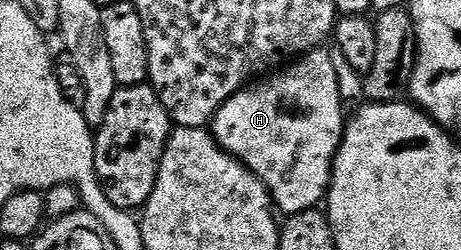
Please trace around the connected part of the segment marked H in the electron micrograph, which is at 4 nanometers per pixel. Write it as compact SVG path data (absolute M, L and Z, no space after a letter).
M323 47L313 48L311 52L293 59L287 66L268 74L273 76L265 80L257 79L252 82L257 84L249 83L241 88L220 107L210 125L217 142L237 160L247 164L272 193L275 207L288 216L316 208L319 200L321 203L327 197L328 185L332 183L332 163L336 160L336 151L340 149L344 137L346 115L344 104L340 101L342 76L339 71L336 73L337 57L324 51Z

